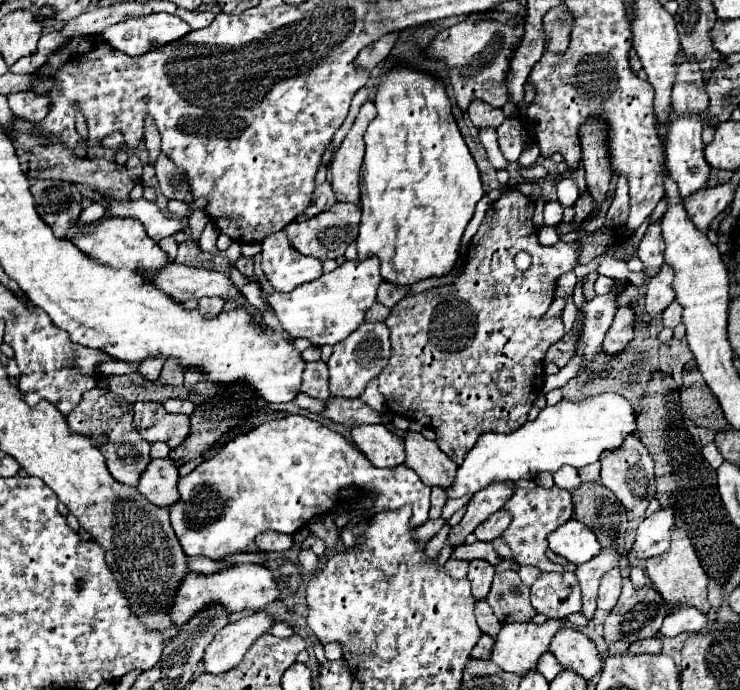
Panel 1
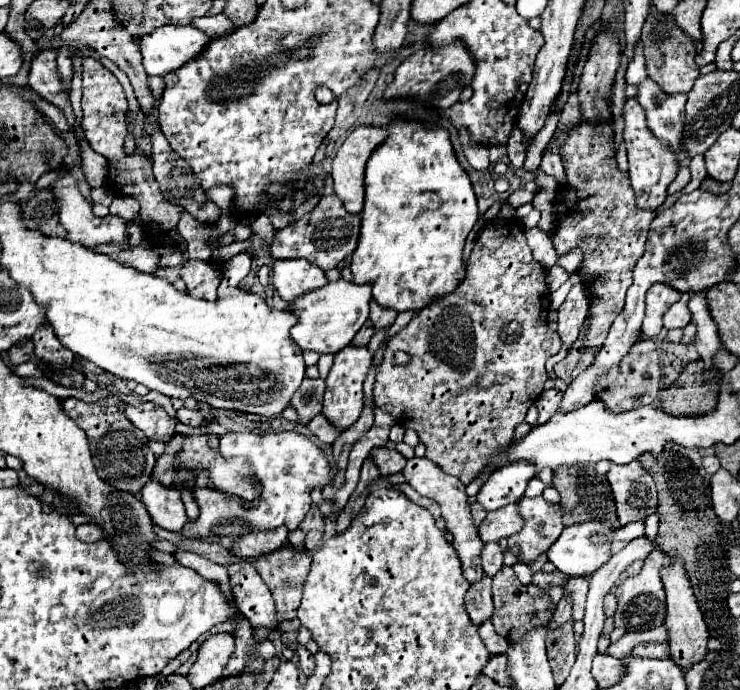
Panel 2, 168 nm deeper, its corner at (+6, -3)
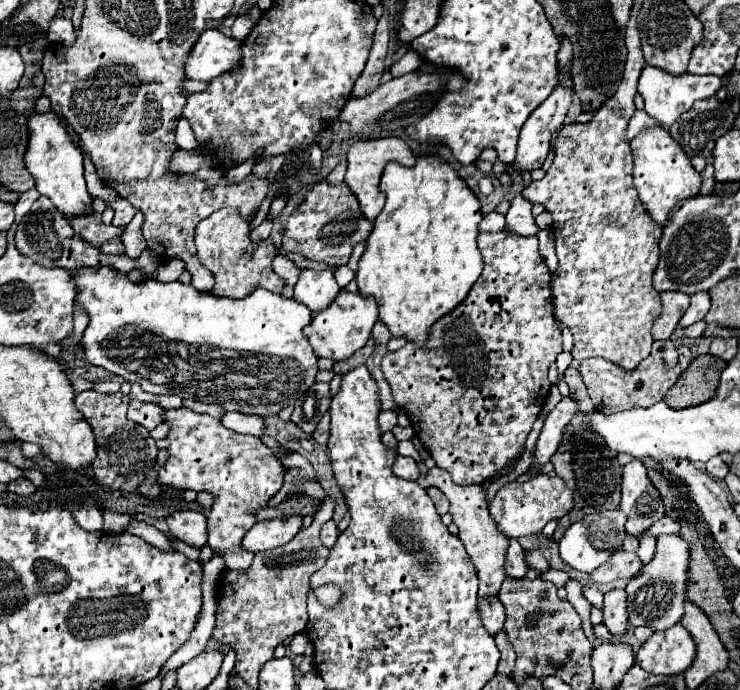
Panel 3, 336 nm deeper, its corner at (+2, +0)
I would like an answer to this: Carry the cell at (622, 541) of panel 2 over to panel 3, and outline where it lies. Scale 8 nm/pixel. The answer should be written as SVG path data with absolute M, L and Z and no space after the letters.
M662 517L662 519L658 519L654 525L650 525L642 535L654 535L654 537L658 537L658 535L662 535L662 533L670 533L670 535L676 535L678 533L678 529L680 529L680 525L674 521L674 519L670 519L670 517Z

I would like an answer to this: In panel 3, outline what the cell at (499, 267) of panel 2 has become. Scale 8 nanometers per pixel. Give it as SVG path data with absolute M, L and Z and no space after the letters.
M508 231L482 233L482 235L478 235L478 249L484 257L484 271L478 277L478 281L472 285L470 295L456 309L442 315L430 327L430 333L428 333L424 345L410 341L402 349L398 349L394 353L386 353L382 359L382 373L384 373L384 379L390 383L394 403L408 415L412 427L416 429L416 435L420 437L420 441L424 443L426 451L436 461L436 465L440 469L448 471L450 477L454 479L454 483L458 483L458 485L484 483L488 477L492 477L502 467L506 467L514 457L518 457L518 453L522 451L526 437L528 437L528 433L530 433L530 429L532 429L532 425L534 425L534 421L546 401L546 395L550 391L548 367L556 361L558 353L562 353L562 335L554 323L554 307L552 307L552 295L550 295L550 277L552 275L550 275L546 261L538 253L538 237L520 237L520 235L512 235Z

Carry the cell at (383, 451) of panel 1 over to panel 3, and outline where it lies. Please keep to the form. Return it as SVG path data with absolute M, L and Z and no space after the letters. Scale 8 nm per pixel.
M402 455L396 457L396 461L392 465L392 471L394 471L394 475L410 479L410 481L418 479L418 475L420 475L420 471L416 467L416 461L412 457L402 457Z

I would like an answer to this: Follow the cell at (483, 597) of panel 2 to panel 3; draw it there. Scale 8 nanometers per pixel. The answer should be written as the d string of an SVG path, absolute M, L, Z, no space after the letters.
M498 597L478 599L478 613L482 619L482 625L490 635L496 635L504 625L504 607Z

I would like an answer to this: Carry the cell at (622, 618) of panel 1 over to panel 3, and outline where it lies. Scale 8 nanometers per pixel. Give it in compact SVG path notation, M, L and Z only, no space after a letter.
M660 535L654 559L640 569L636 577L626 585L630 623L650 627L652 631L664 631L678 623L682 615L682 603L686 601L686 571L688 571L688 543L678 535Z

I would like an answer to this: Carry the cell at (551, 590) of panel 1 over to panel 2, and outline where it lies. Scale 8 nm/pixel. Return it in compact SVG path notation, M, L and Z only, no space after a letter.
M570 578L564 588L564 594L572 596L572 608L574 620L582 620L584 618L584 606L586 606L586 594L588 594L588 580L586 578Z

